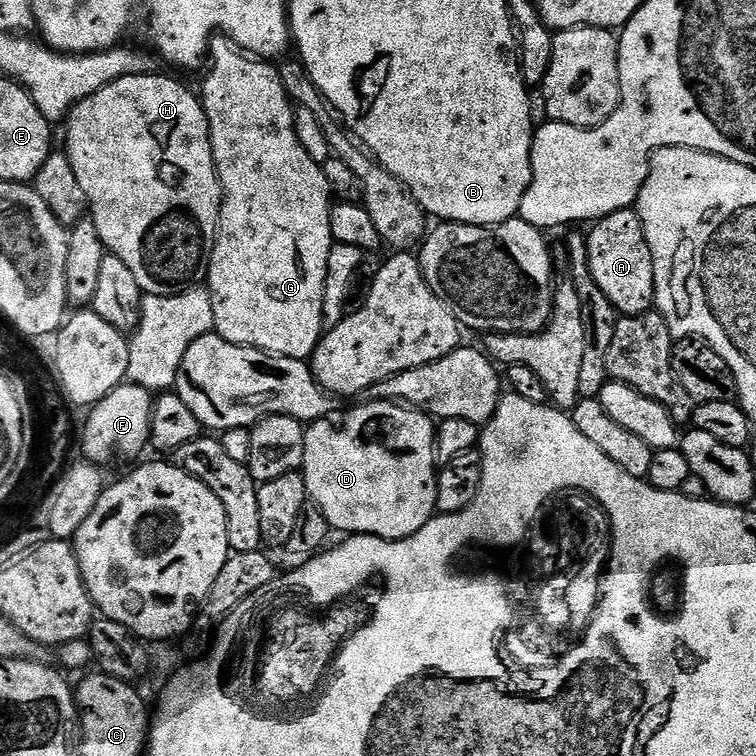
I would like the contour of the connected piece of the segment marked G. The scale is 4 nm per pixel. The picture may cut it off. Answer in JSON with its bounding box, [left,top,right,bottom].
[202,34,334,361]

